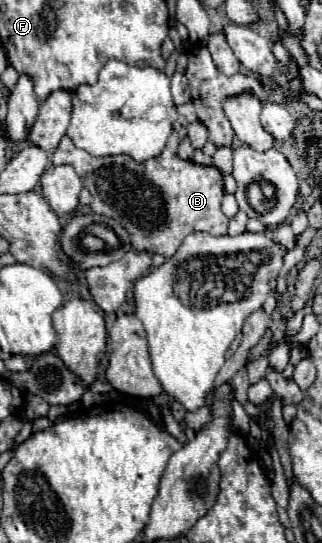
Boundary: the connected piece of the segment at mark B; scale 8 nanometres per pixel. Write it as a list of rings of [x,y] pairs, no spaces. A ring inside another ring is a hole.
[[[171,132],[165,150],[157,158],[149,158],[145,162],[135,162],[131,156],[125,156],[125,154],[119,154],[115,158],[113,156],[95,158],[95,156],[79,150],[65,136],[59,142],[59,148],[53,152],[51,160],[55,166],[57,164],[69,164],[77,170],[77,174],[83,180],[83,186],[89,188],[89,192],[93,194],[93,202],[91,202],[93,212],[115,218],[117,222],[121,222],[123,228],[129,232],[133,252],[149,252],[149,254],[161,254],[161,256],[169,258],[177,250],[177,244],[181,244],[181,240],[189,232],[203,230],[203,232],[209,232],[213,236],[221,236],[221,234],[227,234],[227,222],[229,222],[229,218],[221,212],[221,200],[225,196],[223,174],[215,166],[201,166],[201,164],[195,164],[191,160],[179,158],[177,146],[179,146],[179,134]],[[155,214],[161,216],[161,224],[151,224],[151,228],[147,228],[147,222]]]

